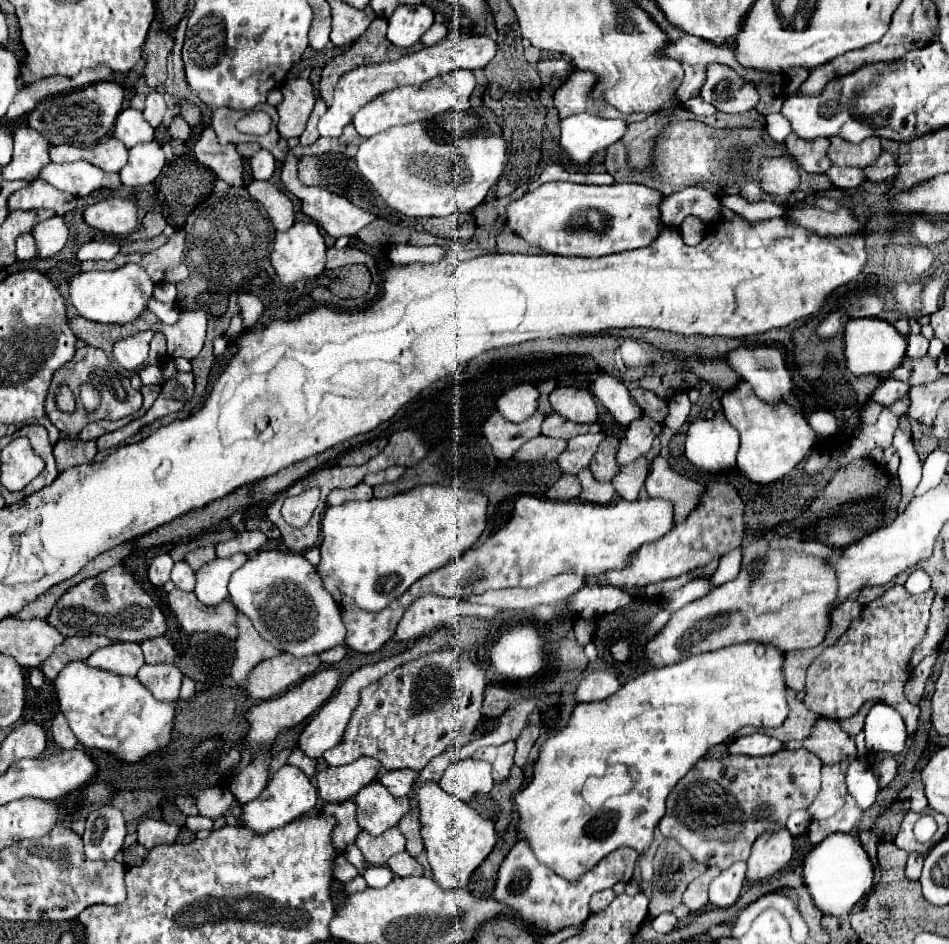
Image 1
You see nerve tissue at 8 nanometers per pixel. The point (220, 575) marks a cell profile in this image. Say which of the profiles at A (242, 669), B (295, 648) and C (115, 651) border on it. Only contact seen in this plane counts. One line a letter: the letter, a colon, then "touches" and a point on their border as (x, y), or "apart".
A: apart
B: touches (230, 577)
C: apart

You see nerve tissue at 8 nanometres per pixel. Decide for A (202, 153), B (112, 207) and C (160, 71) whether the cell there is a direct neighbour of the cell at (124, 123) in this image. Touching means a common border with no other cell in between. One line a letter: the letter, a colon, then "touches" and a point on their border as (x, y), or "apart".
A: apart
B: apart
C: apart

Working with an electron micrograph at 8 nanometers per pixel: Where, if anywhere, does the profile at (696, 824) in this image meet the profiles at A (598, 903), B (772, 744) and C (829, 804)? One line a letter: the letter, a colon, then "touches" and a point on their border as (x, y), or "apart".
A: apart
B: touches (757, 756)
C: touches (820, 789)

